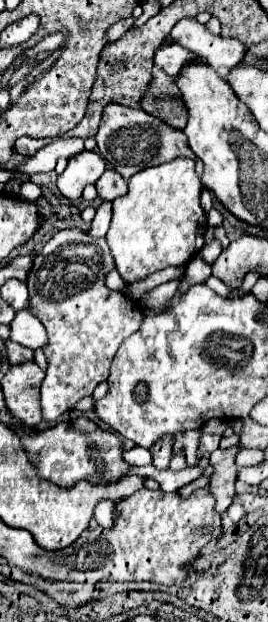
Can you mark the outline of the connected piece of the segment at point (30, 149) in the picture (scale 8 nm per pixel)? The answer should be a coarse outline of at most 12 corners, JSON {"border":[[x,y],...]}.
{"border":[[18,139],[18,153],[36,155],[52,139]]}

